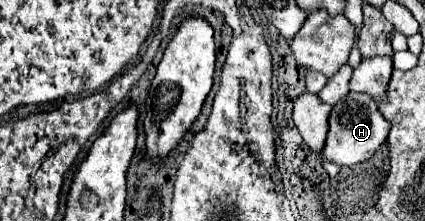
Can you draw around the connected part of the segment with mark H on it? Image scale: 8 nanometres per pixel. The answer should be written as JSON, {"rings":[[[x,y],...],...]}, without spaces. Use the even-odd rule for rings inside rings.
{"rings":[[[349,92],[341,98],[329,114],[329,134],[323,148],[323,156],[329,162],[339,166],[355,166],[363,160],[369,160],[375,150],[387,140],[389,122],[381,116],[375,100],[365,92]]]}

